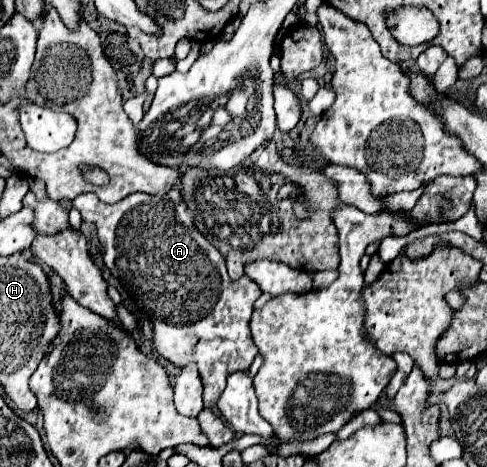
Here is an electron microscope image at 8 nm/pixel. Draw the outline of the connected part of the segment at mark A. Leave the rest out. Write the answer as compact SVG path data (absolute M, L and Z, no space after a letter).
M82 193L74 199L74 207L80 211L82 221L96 227L104 265L110 269L112 277L122 281L136 307L150 315L154 327L154 349L158 355L180 369L188 363L196 363L204 381L204 405L216 405L220 393L224 391L226 379L236 371L248 371L258 355L250 335L254 301L262 295L256 281L246 275L232 281L228 277L222 253L214 245L208 245L208 239L196 229L186 205L176 205L168 197L134 193L114 205L108 205L102 203L94 193Z

